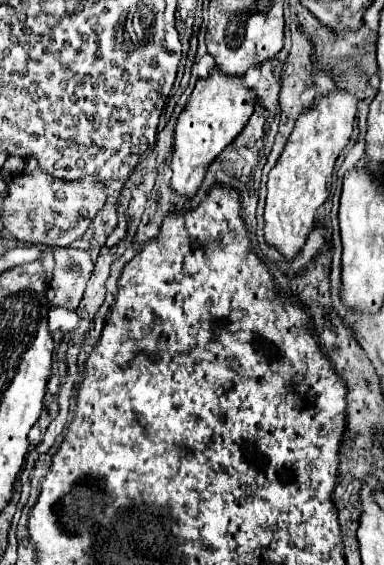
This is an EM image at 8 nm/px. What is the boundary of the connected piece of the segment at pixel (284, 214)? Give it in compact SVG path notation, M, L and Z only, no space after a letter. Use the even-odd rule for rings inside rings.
M333 91L313 107L301 113L297 125L267 181L267 203L265 203L265 243L275 247L285 261L291 261L301 253L307 235L313 229L317 209L327 201L333 167L353 131L353 119L357 113L357 97L347 91Z

